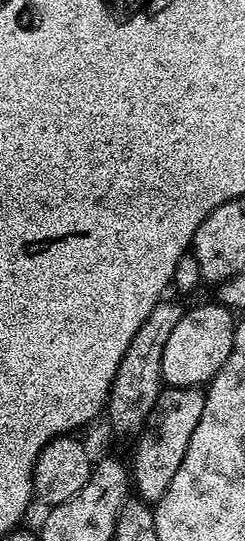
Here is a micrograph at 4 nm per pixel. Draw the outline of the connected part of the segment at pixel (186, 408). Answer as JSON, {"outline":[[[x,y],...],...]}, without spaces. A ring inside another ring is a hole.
{"outline":[[[161,387],[156,405],[152,407],[139,433],[140,441],[136,444],[136,453],[130,460],[130,476],[134,481],[134,492],[141,500],[155,506],[170,486],[170,478],[174,478],[178,466],[182,466],[182,458],[186,458],[186,446],[190,446],[190,437],[194,435],[194,426],[198,426],[198,418],[202,418],[202,406],[206,392],[203,387],[174,388]]]}

